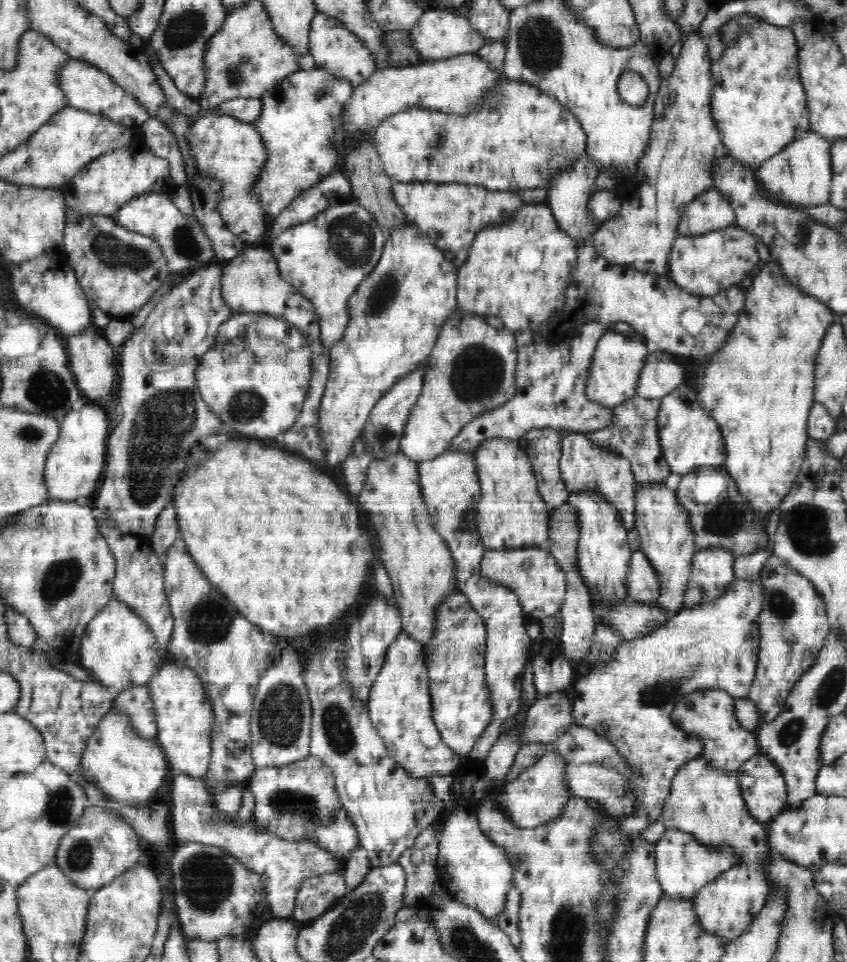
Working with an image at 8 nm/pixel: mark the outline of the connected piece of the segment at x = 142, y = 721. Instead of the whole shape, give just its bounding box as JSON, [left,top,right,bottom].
[112,685,156,739]

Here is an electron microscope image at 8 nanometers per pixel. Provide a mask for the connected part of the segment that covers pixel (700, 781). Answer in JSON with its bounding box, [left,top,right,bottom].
[663,755,770,870]

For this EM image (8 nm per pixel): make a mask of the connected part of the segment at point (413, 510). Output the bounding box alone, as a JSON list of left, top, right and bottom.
[356,452,458,647]

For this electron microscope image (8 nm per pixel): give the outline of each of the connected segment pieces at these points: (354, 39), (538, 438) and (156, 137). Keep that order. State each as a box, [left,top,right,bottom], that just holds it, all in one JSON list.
[[309,12,378,87],[518,428,570,509],[139,117,186,186]]

